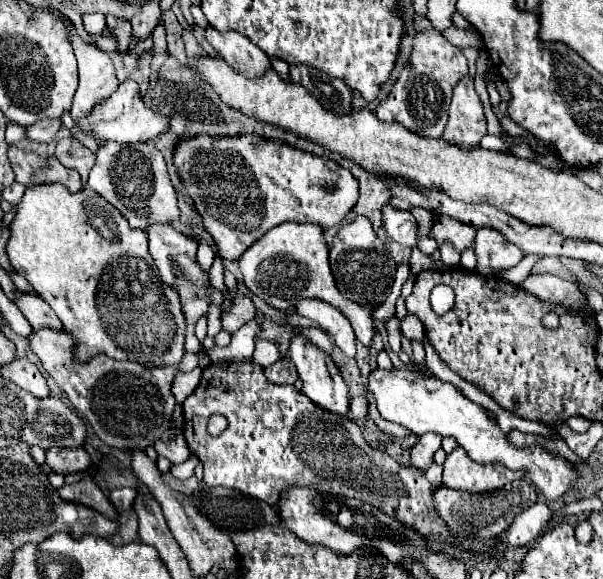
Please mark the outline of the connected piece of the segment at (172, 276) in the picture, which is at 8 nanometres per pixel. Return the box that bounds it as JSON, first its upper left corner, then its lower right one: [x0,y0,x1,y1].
[147,225,211,353]

